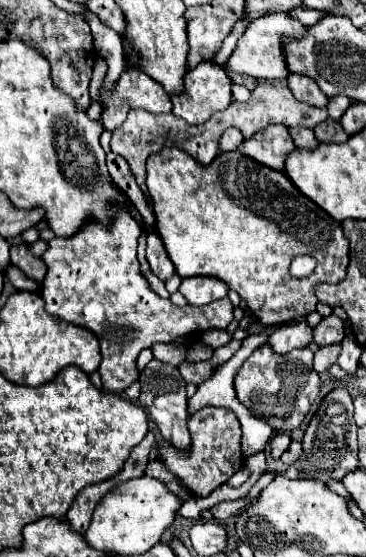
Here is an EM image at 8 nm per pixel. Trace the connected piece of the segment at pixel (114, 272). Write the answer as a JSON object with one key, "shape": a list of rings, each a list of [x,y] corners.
{"shape":[[[120,210],[108,230],[104,230],[100,222],[88,222],[88,226],[78,230],[72,238],[50,240],[42,256],[48,266],[48,274],[42,282],[46,310],[52,316],[96,334],[102,350],[98,372],[104,388],[110,392],[124,392],[138,378],[136,358],[144,348],[150,348],[154,342],[174,342],[176,338],[206,330],[224,330],[234,310],[228,298],[206,304],[204,308],[190,304],[178,308],[152,292],[136,258],[140,234],[138,222],[126,210]]]}

